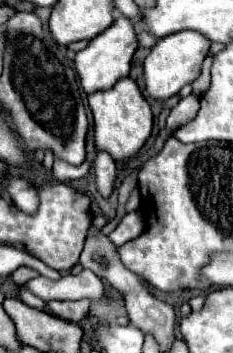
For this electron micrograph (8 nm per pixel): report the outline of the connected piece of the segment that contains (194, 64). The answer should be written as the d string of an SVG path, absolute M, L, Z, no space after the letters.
M179 31L177 35L159 39L145 59L147 93L155 99L169 99L177 95L185 85L191 85L201 75L201 65L209 53L209 47L209 39L205 39L205 35L197 35L197 31Z

